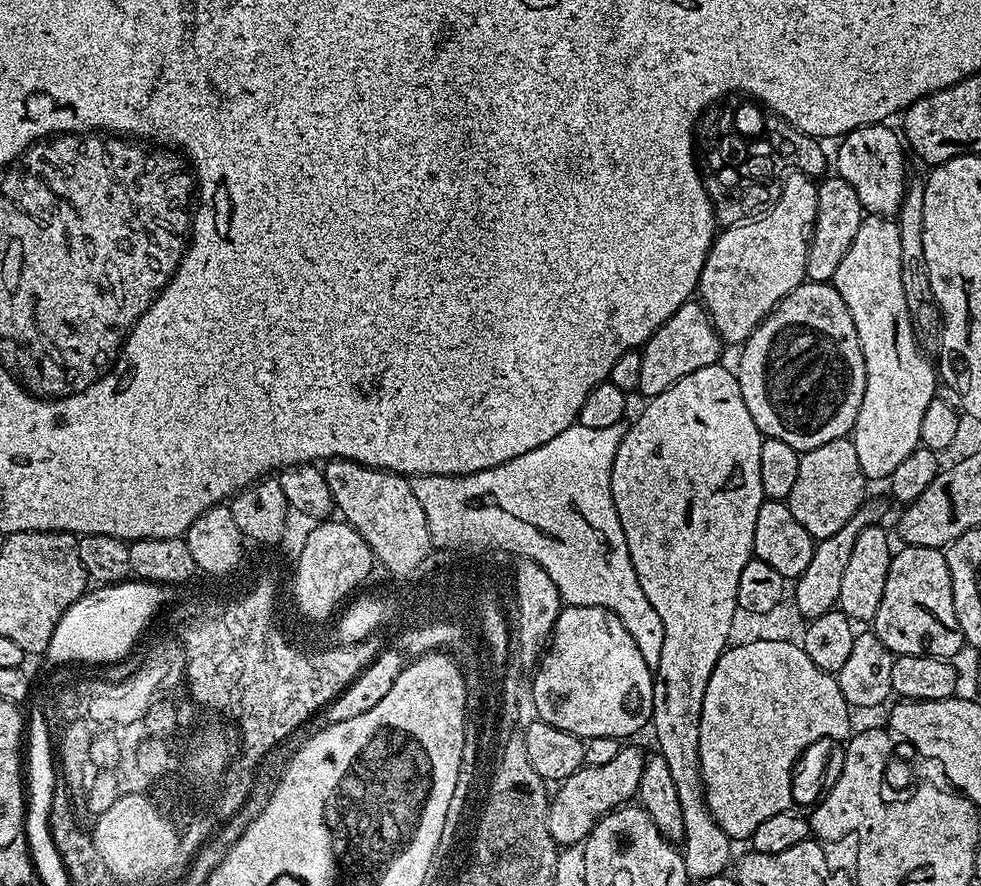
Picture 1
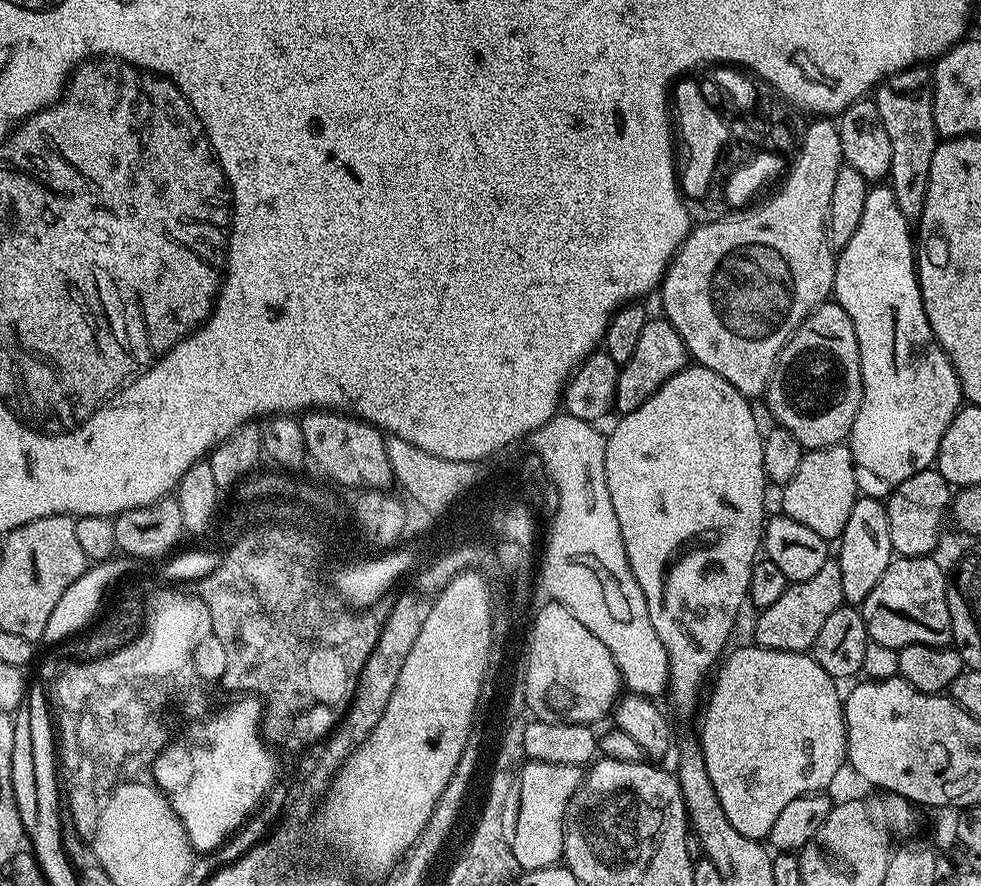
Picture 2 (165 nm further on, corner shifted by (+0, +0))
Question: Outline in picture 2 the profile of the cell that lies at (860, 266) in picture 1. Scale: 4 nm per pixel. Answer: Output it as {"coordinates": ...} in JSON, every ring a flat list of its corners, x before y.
{"coordinates":[[869,187,866,194,866,206,863,208,862,218,858,222,858,230,854,230,854,234,850,234,850,242,846,242,839,249,836,256,836,273,834,274,834,282,832,283,835,303,840,304,842,310,846,310,850,322,854,322,854,334,858,338,858,350,860,351,860,377,862,378,862,386,864,387,864,399,860,402,860,409,854,418,852,435,848,437,846,443,852,449,854,478,856,479,857,489,863,495,877,498,887,498,894,489,902,486,902,482,906,482,906,478,914,478,914,474,918,474,922,470,935,465,938,446,942,446,942,434,946,434,950,422,956,417,956,413,962,407,960,379,956,377,956,371,950,362,950,358,942,350,940,343,934,338,934,330,930,330,930,322,926,318,926,310,924,309,922,294,920,293,920,277,916,271,914,232,913,229,911,232,908,227,910,227,910,221,907,216,902,214,902,210,898,210,898,202,894,200,891,187]]}

